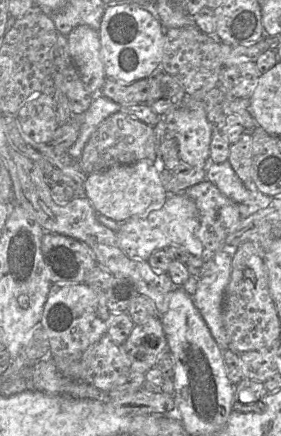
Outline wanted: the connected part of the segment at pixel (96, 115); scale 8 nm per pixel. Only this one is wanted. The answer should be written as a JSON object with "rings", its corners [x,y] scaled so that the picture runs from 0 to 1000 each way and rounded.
{"rings":[[[349,216],[338,218],[320,245],[285,271],[288,294],[285,305],[267,328],[246,339],[238,353],[281,367],[299,335],[313,326],[324,310],[384,268],[427,255],[431,241],[406,234],[399,227]]]}

